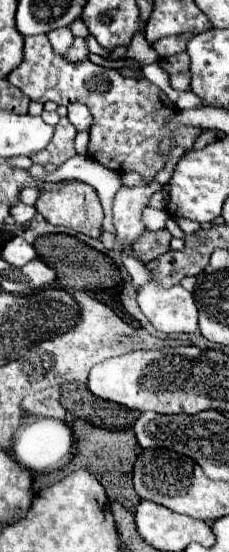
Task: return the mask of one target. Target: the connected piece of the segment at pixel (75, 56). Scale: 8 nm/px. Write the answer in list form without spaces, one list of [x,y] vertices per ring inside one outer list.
[[[74,38],[72,46],[66,50],[64,58],[66,58],[68,62],[82,62],[82,60],[86,60],[86,58],[88,58],[88,48],[86,48],[84,38]]]

